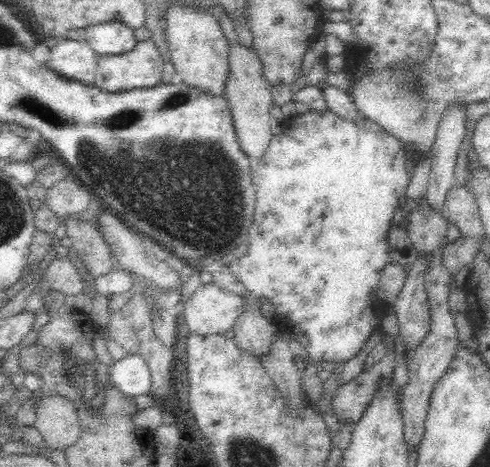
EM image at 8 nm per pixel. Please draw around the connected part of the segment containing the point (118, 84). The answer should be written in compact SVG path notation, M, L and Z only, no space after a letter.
M151 38L138 41L126 54L101 55L93 84L110 93L156 86L161 81L164 61Z

